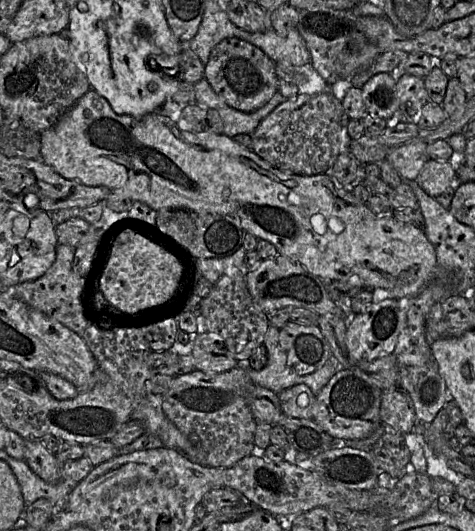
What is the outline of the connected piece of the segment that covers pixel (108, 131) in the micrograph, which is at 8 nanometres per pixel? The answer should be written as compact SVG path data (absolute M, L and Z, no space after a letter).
M94 90L85 93L51 128L41 133L41 159L52 167L62 177L76 181L86 186L106 186L112 192L127 195L133 201L147 204L156 211L162 209L186 209L200 213L218 214L230 220L244 232L255 235L258 239L264 239L272 243L278 254L302 265L309 273L319 277L323 284L331 284L333 280L348 281L352 277L359 278L367 289L384 288L394 295L395 299L415 296L426 284L438 278L450 278L451 275L438 263L435 248L427 239L425 233L413 223L396 220L387 217L385 213L374 214L366 206L354 197L351 187L345 187L338 183L333 176L322 173L319 175L298 175L277 169L258 157L252 149L247 149L224 134L193 133L183 131L177 124L161 115L158 111L147 114L142 118L134 118L129 115L119 115L113 111L108 101Z

